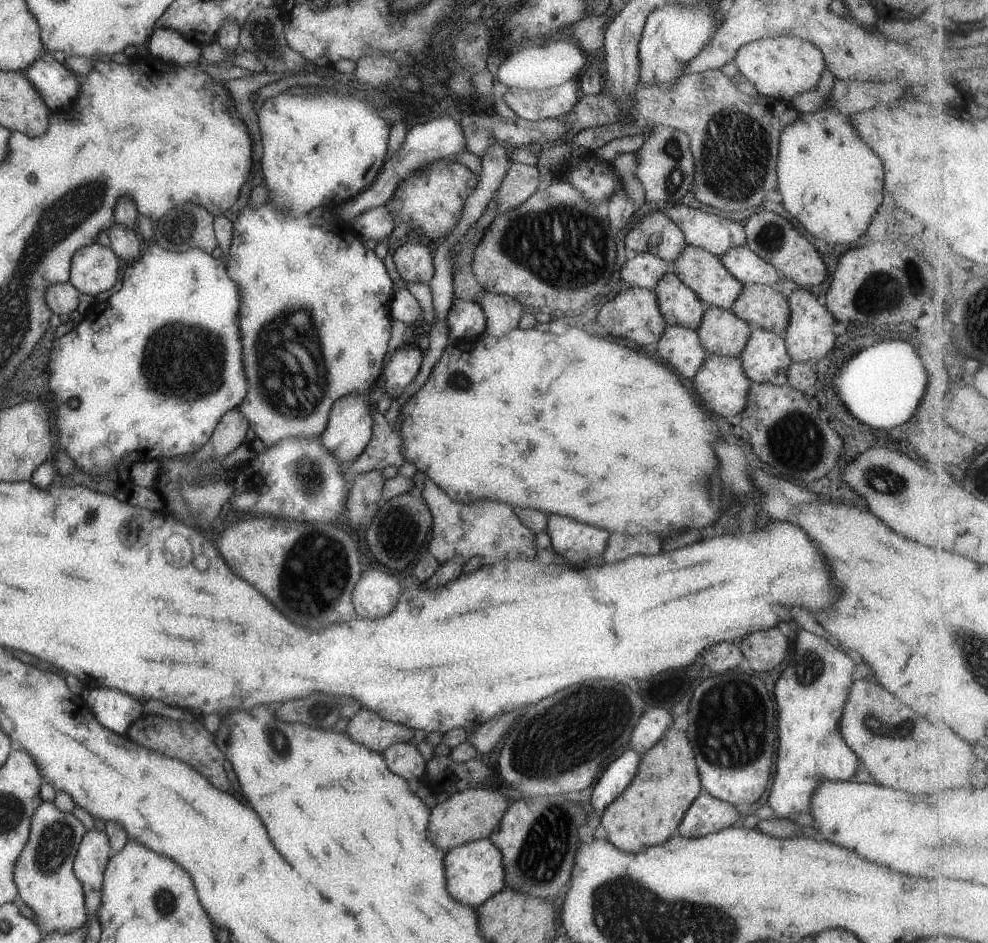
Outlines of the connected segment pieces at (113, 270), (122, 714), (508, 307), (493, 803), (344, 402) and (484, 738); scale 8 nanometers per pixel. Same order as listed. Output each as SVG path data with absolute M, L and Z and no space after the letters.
M92 243L73 252L68 283L80 294L94 298L114 286L118 268L119 258L109 246Z
M109 688L89 690L85 702L97 722L115 734L125 734L127 728L141 715L141 704L135 698L131 700L129 694Z
M484 292L476 298L486 319L484 335L499 338L518 327L524 309L513 298L505 294L492 295Z
M495 785L484 786L483 789L464 789L462 792L449 795L449 798L441 804L437 803L430 810L429 824L427 824L429 840L433 840L433 845L437 846L437 849L447 853L464 843L489 837L509 806L502 788Z
M367 390L361 395L346 395L337 400L330 409L325 429L318 440L320 446L331 453L337 463L354 461L363 452L369 441L372 434L372 419L368 405L368 394L370 392L371 390Z
M519 710L503 712L503 714L497 714L497 716L489 718L485 724L477 726L477 730L473 732L473 736L471 736L471 740L469 740L476 754L485 758L485 755L495 746L495 742L497 742L497 740L505 734L505 730L511 726L511 722L515 720L517 714L519 714Z

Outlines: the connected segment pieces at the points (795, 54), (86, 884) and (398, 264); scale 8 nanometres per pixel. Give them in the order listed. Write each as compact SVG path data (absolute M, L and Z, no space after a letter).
M795 36L763 38L749 42L739 48L732 62L737 67L738 78L749 81L759 95L783 100L787 104L793 96L813 90L826 68L821 52L807 40Z
M94 828L86 830L72 863L74 876L82 887L86 922L96 917L99 909L103 872L110 857L107 836Z
M403 242L391 256L401 283L427 283L434 274L430 251L418 243Z

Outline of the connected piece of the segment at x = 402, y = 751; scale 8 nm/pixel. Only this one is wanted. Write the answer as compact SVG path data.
M399 743L389 746L381 754L385 765L393 774L405 778L405 780L422 781L425 776L426 762L416 750L416 746L410 743Z

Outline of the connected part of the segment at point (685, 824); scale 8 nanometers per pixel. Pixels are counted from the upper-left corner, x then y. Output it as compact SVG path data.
M701 792L687 808L677 830L683 838L698 838L738 821L738 808Z

